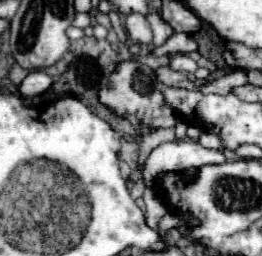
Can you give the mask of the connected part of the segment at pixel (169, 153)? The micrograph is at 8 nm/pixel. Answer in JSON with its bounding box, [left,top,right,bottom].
[142,140,226,188]

